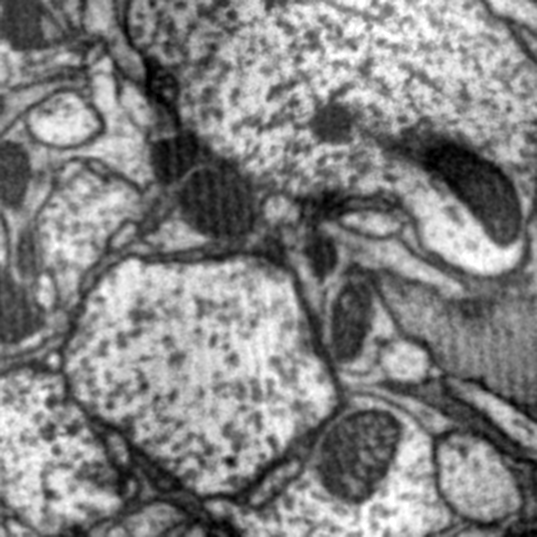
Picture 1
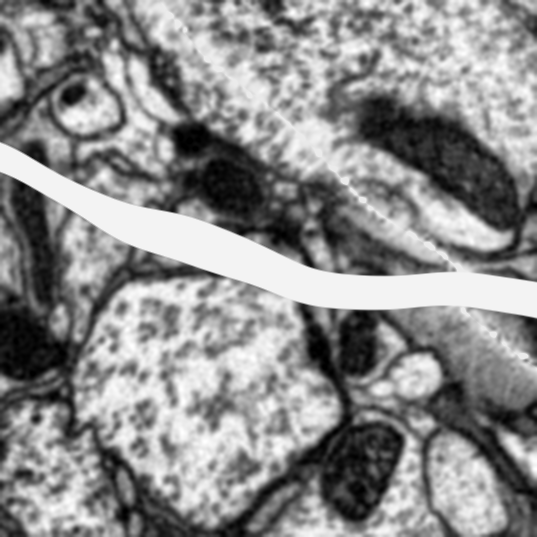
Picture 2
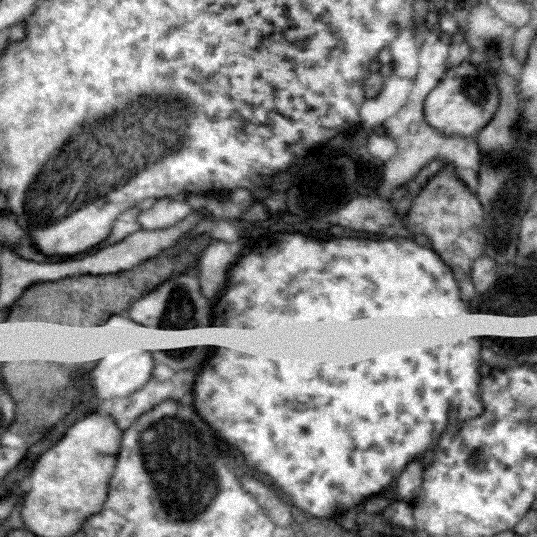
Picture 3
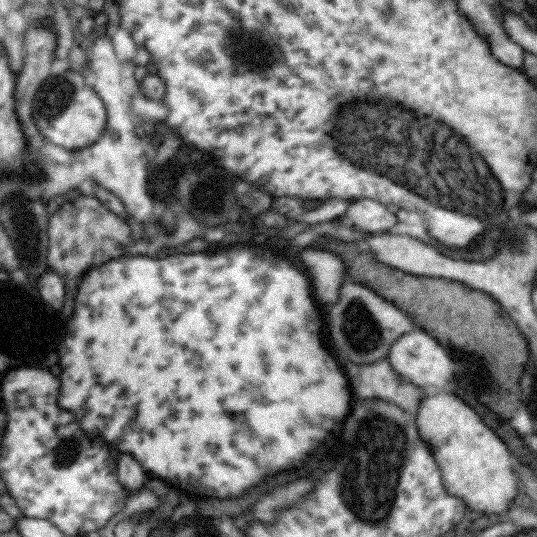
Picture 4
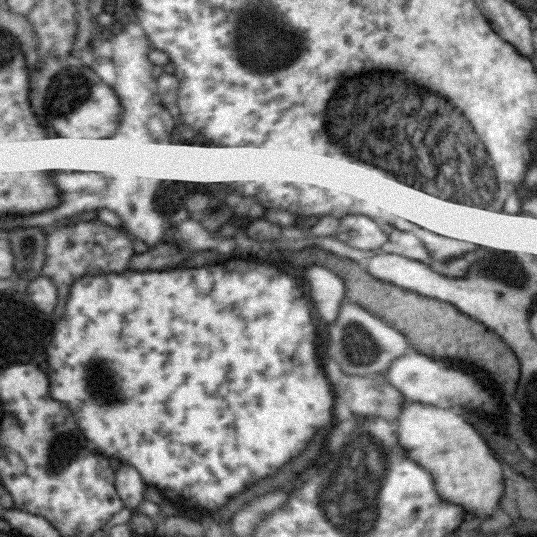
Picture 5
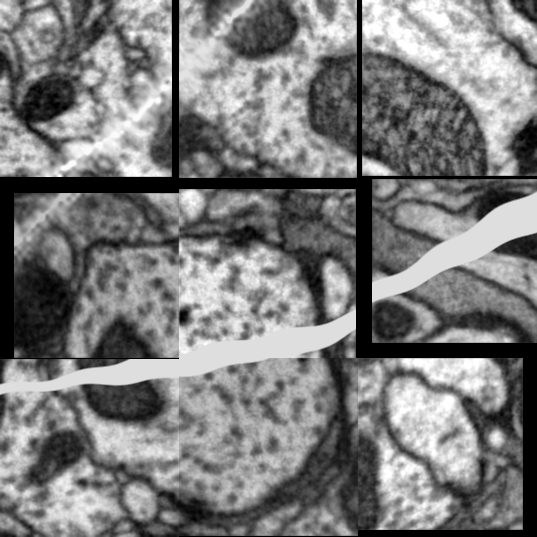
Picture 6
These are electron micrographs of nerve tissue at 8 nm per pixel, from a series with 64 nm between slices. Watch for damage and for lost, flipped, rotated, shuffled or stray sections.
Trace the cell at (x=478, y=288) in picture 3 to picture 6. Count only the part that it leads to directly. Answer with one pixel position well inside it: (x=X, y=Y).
(x=56, y=250)

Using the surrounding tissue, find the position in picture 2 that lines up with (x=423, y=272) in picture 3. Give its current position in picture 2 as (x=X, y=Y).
(x=117, y=310)

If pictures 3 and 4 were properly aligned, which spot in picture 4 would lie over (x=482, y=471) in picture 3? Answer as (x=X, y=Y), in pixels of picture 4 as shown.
(x=62, y=462)

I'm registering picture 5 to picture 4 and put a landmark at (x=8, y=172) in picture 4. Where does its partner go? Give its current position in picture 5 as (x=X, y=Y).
(x=12, y=193)

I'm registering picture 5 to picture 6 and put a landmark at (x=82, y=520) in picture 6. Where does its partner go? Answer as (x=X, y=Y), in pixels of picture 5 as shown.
(x=84, y=514)

